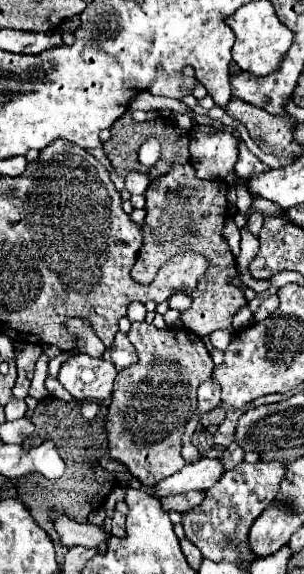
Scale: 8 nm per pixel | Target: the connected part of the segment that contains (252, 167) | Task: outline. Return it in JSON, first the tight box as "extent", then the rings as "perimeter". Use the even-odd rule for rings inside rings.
{"extent":[235,141,269,175],"perimeter":[[[239,141],[239,159],[235,165],[235,173],[237,175],[251,175],[251,173],[259,173],[259,171],[269,171],[267,167],[263,167],[263,163],[259,159],[255,159],[255,155],[245,147],[243,141]]]}

